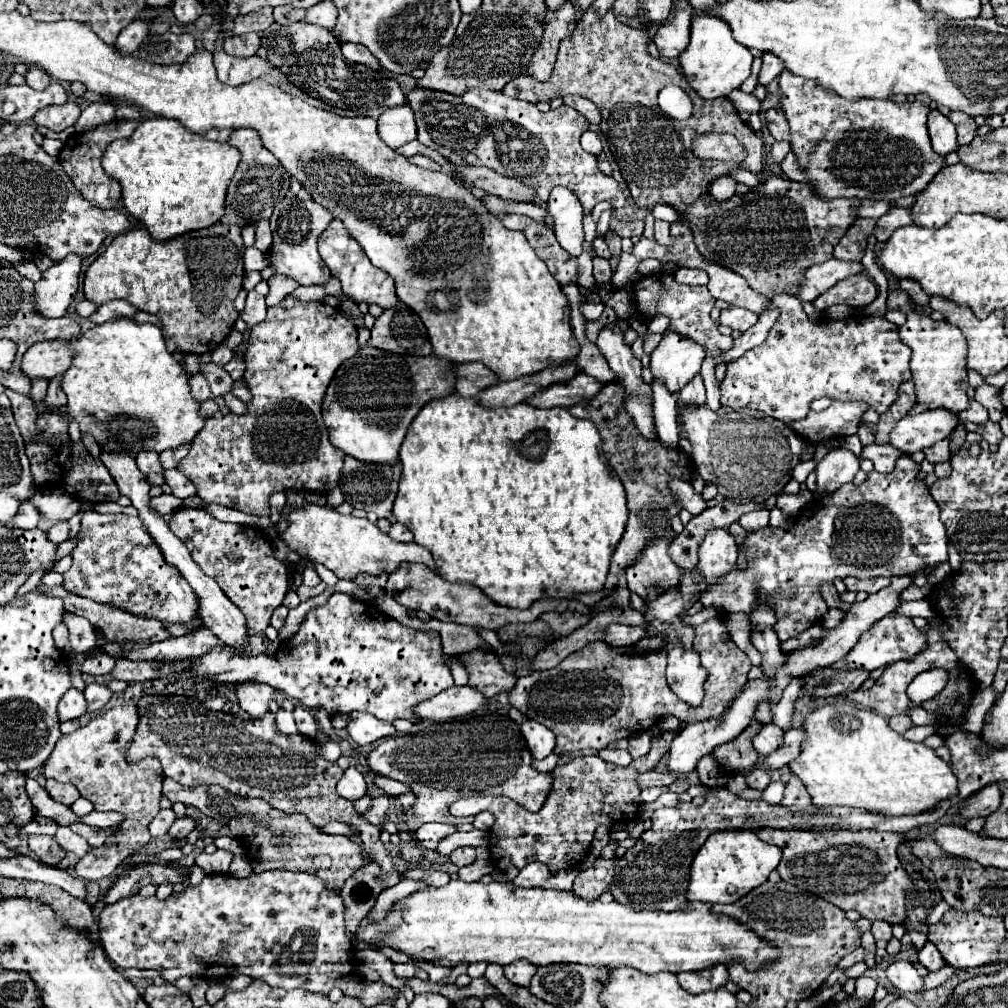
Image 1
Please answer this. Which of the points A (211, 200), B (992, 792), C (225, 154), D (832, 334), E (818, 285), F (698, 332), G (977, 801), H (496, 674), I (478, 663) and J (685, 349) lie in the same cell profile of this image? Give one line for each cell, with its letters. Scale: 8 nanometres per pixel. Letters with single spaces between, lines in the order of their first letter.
A C
B G
D
E
F
H I
J

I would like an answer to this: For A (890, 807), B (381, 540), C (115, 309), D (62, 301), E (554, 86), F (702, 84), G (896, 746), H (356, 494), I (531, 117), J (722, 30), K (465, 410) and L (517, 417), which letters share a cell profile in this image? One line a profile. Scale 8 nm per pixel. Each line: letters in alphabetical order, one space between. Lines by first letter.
A G
B
C
D
E
F J
H
I
K L

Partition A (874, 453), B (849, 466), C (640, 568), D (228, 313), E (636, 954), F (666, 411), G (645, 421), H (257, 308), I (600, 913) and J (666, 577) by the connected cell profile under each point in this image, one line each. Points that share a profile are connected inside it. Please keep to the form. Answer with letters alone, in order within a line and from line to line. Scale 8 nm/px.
A
B
C J
D
E I
F
G
H

